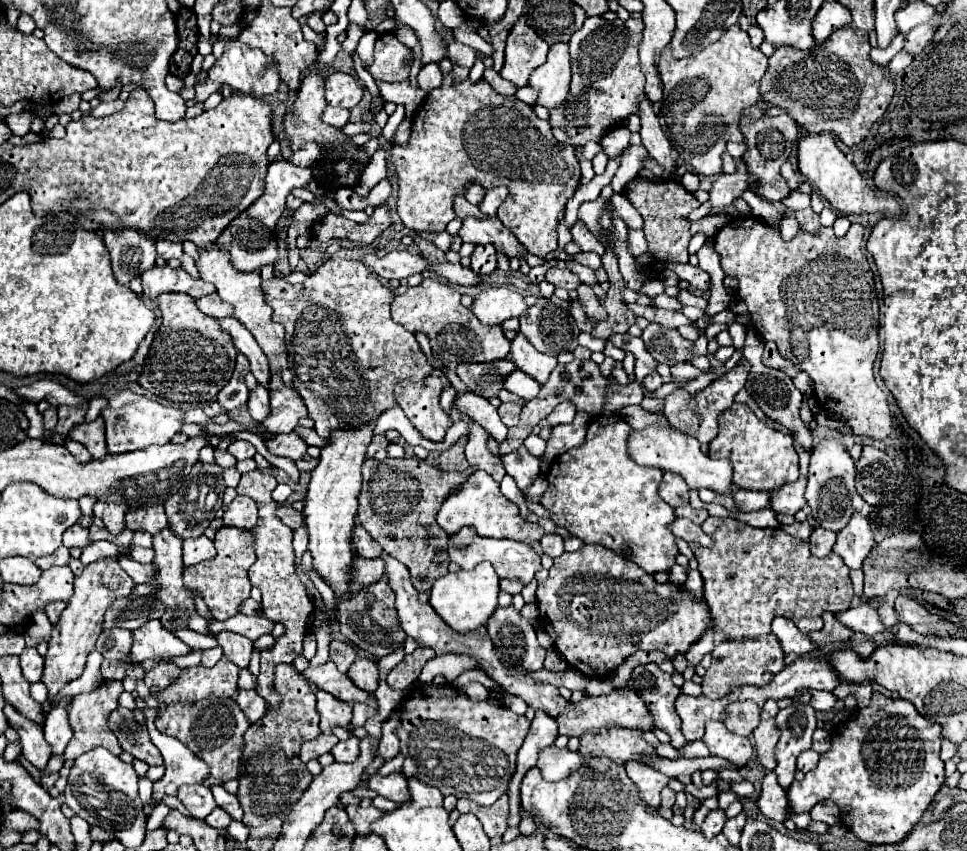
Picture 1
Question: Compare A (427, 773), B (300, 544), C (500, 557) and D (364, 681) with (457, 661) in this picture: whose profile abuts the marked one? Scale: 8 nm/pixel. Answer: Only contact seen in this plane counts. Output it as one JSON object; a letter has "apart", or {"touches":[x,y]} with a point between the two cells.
{"A":{"touches":[424,683]},"B":"apart","C":"apart","D":"apart"}

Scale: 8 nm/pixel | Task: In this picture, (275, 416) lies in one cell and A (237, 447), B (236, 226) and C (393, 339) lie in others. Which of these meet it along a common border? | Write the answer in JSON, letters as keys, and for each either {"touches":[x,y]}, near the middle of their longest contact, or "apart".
{"A":"apart","B":"apart","C":{"touches":[301,399]}}

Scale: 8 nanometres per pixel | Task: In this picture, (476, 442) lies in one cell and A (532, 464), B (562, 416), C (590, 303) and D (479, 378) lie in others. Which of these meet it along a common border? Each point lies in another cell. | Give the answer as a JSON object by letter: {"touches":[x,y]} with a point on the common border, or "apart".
{"A":{"touches":[503,466]},"B":"apart","C":"apart","D":"apart"}

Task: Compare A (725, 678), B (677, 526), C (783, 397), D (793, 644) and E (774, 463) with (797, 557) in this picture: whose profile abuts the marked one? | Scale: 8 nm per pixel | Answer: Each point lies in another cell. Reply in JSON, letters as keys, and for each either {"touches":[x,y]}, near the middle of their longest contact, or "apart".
{"A":{"touches":[749,638]},"B":{"touches":[707,535]},"C":"apart","D":{"touches":[791,621]},"E":"apart"}

